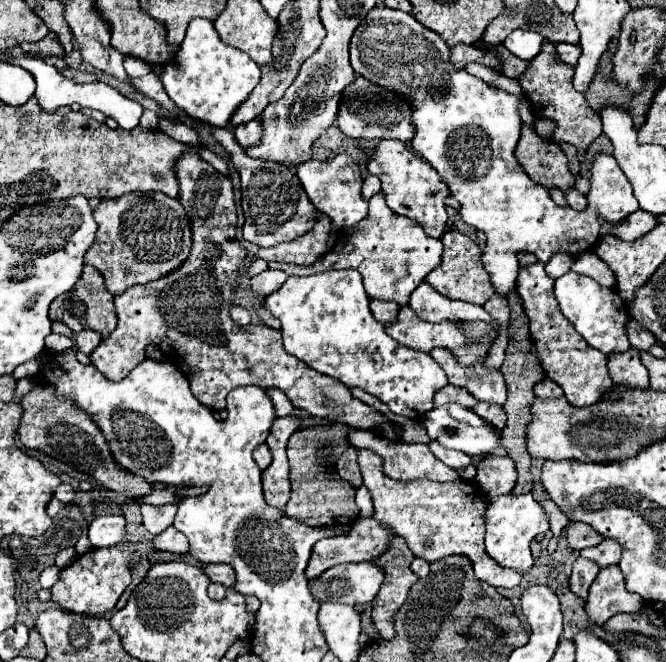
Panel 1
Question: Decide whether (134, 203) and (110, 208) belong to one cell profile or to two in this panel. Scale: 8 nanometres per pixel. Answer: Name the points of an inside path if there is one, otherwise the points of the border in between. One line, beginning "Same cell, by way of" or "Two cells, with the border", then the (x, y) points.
Same cell, by way of (122, 206)

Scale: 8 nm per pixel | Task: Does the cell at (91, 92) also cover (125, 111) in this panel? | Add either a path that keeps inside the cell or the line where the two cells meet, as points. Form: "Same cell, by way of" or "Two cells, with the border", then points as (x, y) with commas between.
Same cell, by way of (107, 99)

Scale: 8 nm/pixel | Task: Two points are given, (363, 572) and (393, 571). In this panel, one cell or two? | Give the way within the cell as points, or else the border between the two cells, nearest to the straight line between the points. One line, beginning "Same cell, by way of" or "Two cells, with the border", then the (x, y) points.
Two cells, with the border (370, 562), (377, 565), (383, 571), (382, 586), (371, 603)

